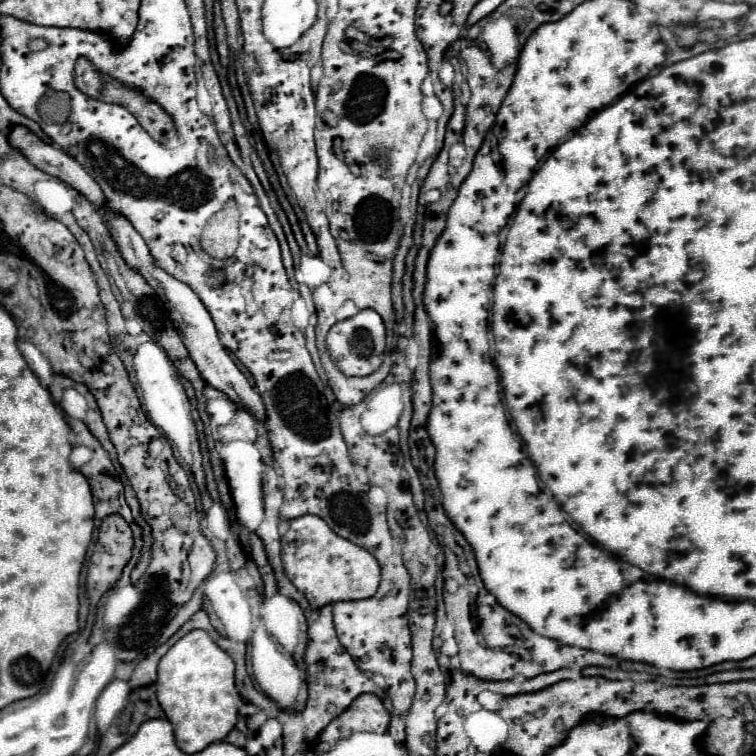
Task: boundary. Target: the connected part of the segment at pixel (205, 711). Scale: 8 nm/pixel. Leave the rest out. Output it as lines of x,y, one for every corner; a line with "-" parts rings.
201,631
183,635
159,661
157,669
157,701
175,729
177,747
183,753
197,753
215,741
223,741
237,723
239,703
243,701
235,689
233,659
219,649
213,639

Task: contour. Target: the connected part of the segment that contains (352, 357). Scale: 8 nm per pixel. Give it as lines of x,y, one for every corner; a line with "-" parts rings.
363,309
357,315
335,323
327,333
327,351
331,361
345,375
371,375
383,363
385,351
385,325
381,315
373,309

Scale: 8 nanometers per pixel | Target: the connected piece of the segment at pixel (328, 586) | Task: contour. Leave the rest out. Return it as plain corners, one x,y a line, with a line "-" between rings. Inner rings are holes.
305,515
289,521
283,537
283,567
293,585
309,599
311,605
327,605
349,599
369,599
375,595
381,569
377,559
363,547
339,537
319,517

